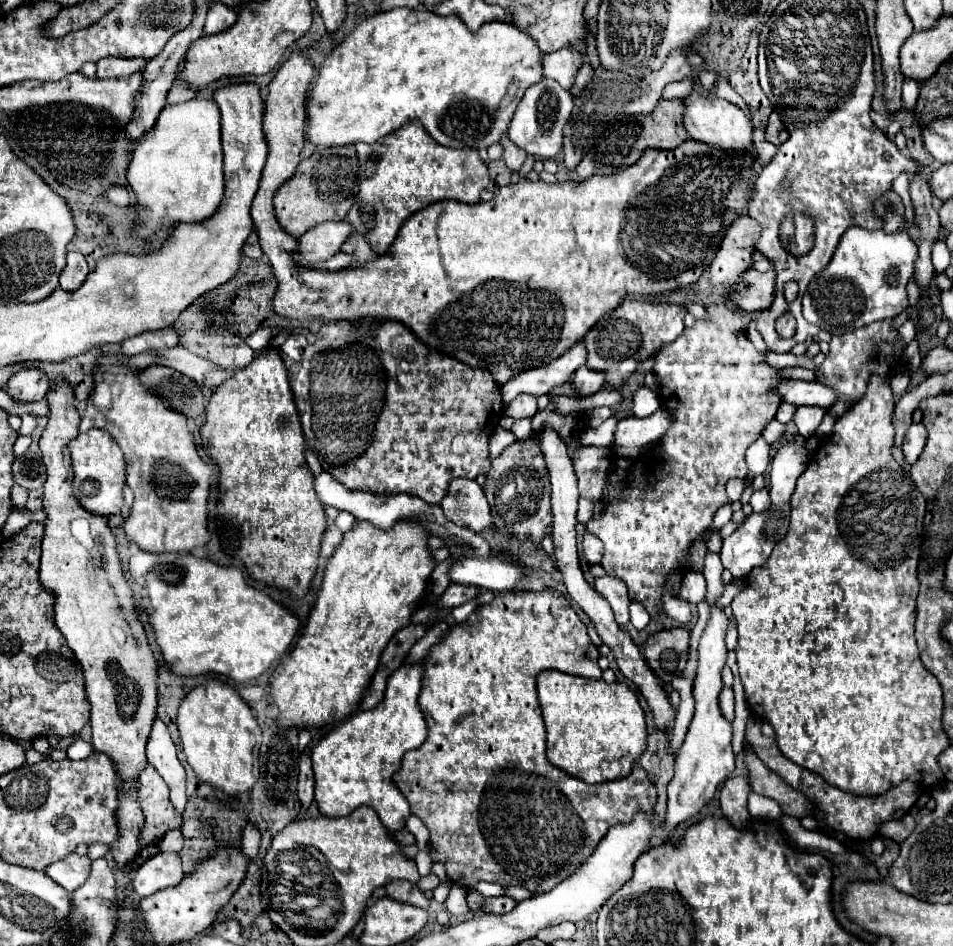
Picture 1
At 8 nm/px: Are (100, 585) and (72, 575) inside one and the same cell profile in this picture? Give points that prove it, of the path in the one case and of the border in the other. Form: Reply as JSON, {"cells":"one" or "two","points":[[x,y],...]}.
{"cells":"one","points":[[86,585]]}

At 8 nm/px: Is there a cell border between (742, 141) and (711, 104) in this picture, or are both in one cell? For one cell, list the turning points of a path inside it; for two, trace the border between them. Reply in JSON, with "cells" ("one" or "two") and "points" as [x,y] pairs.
{"cells":"one","points":[[723,119]]}

